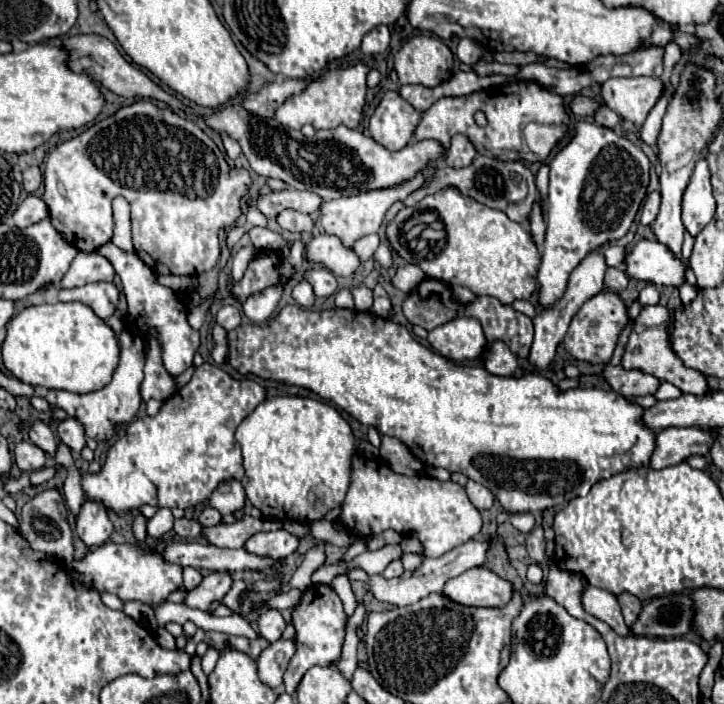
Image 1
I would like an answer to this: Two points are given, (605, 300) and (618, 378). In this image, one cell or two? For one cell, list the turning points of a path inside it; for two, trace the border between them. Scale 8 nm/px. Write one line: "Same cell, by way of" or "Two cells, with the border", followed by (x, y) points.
Two cells, with the border (605, 366), (612, 359), (620, 334), (622, 333), (626, 325), (628, 325), (628, 323), (630, 322), (630, 317), (628, 315), (629, 309)

